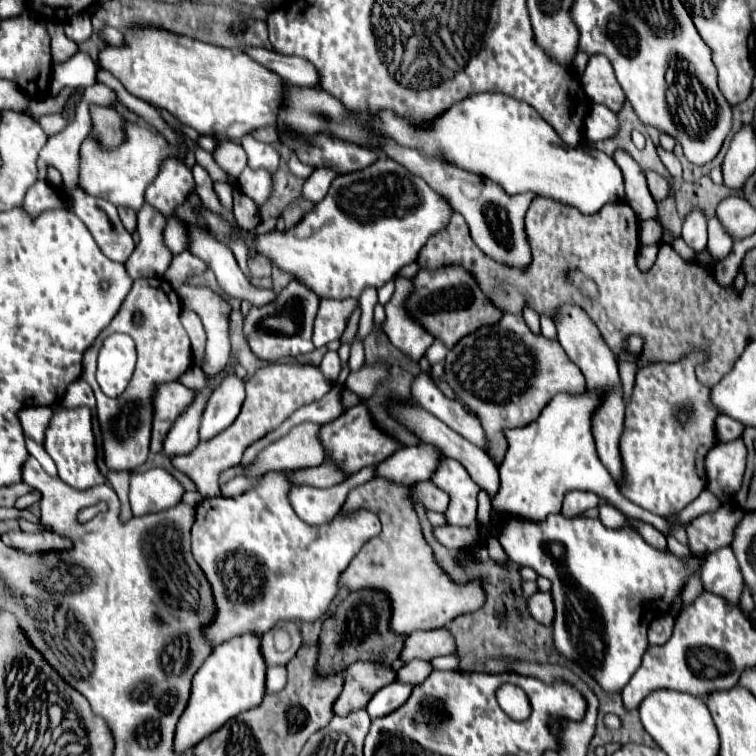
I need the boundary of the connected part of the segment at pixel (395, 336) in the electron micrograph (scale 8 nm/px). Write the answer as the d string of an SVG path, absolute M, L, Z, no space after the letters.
M402 277L396 279L396 293L392 301L386 305L384 333L400 353L404 353L410 361L418 363L424 357L424 351L432 345L434 337L430 337L430 333L426 333L418 323L406 317L402 303L410 295L410 289L412 289L410 279Z

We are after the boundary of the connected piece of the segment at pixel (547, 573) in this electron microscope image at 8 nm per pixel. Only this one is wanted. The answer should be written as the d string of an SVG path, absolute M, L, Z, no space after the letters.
M550 515L546 521L532 523L524 519L508 519L502 525L500 545L504 547L510 561L516 565L532 567L540 577L550 579L552 583L552 599L554 599L554 647L566 659L578 663L584 671L588 671L606 693L620 693L630 677L636 673L642 657L648 649L648 625L652 615L668 613L674 599L686 587L688 579L698 573L704 591L710 591L726 601L726 605L740 605L740 597L744 591L742 575L738 569L738 561L730 547L722 547L706 557L690 555L678 557L670 551L660 551L648 545L638 531L632 527L608 529L600 519L578 517L566 519L562 515Z

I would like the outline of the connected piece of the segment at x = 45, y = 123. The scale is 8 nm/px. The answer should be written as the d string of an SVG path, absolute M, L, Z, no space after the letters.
M64 107L64 109L60 111L60 115L40 117L40 127L44 129L44 133L46 133L48 137L52 137L52 135L56 135L56 133L60 133L60 131L66 129L66 125L70 123L68 119L70 119L70 115L66 115L66 107Z

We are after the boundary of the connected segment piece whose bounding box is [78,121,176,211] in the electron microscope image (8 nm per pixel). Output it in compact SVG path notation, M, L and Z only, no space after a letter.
M138 123L126 125L126 143L118 149L102 149L90 137L84 139L80 147L80 171L78 171L78 187L88 195L108 199L116 207L128 207L138 211L144 203L144 189L158 173L158 165L168 155L176 155L176 149L168 145L168 141L160 133L152 133Z

